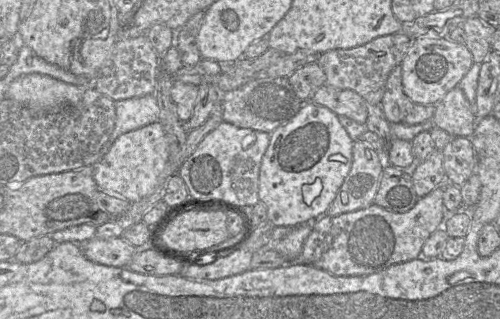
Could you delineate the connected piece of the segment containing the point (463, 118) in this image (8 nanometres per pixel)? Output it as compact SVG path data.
M459 85L451 89L435 105L432 122L453 137L470 138L478 120Z

